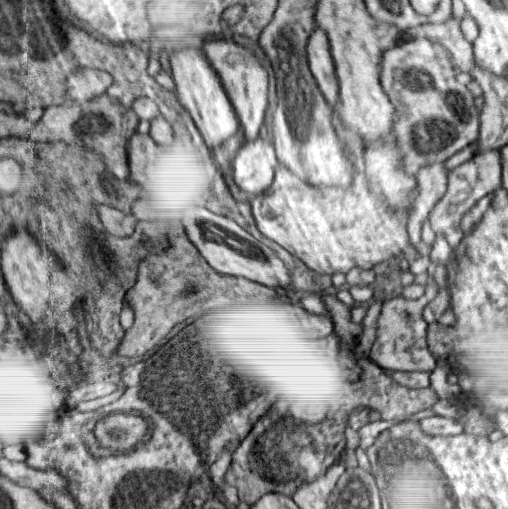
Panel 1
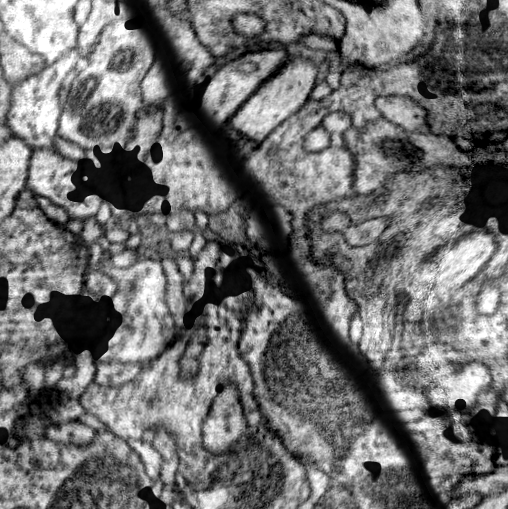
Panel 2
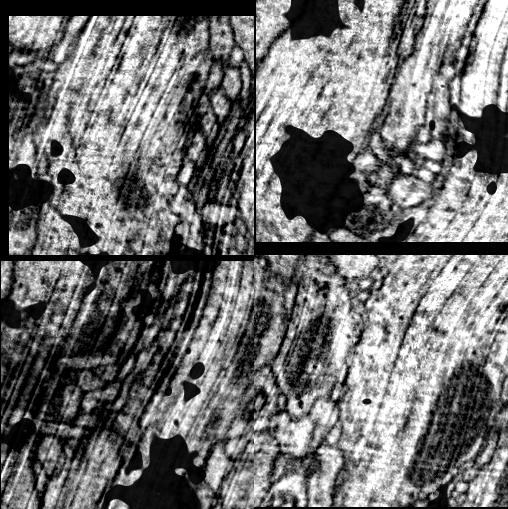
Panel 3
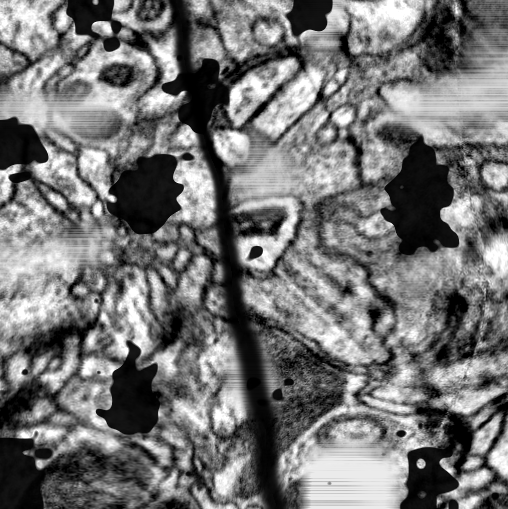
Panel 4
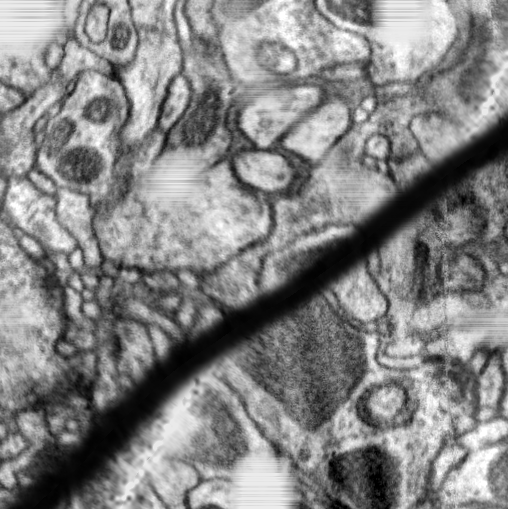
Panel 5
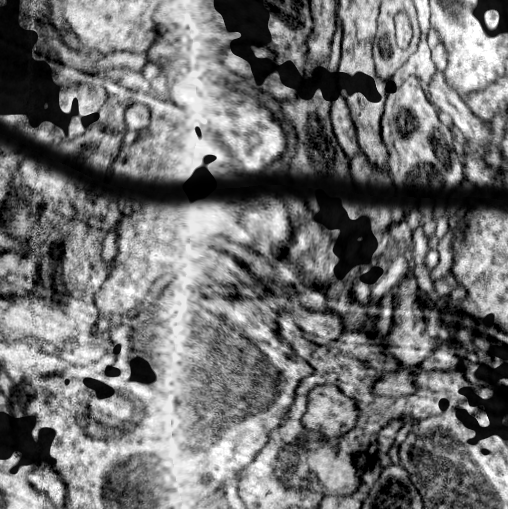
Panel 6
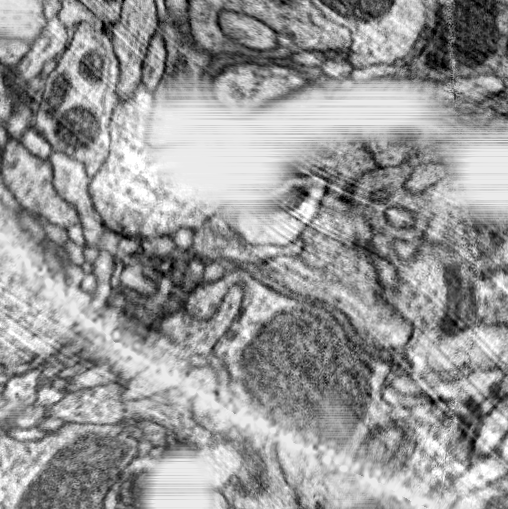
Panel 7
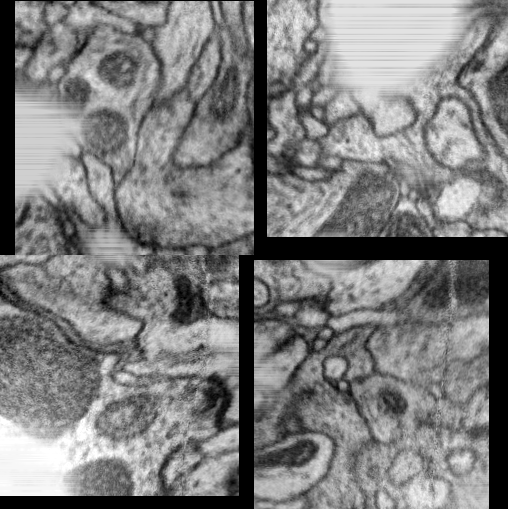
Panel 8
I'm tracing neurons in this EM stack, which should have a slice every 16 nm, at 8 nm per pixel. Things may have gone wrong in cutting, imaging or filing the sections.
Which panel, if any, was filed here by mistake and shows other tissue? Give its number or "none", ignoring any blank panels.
3

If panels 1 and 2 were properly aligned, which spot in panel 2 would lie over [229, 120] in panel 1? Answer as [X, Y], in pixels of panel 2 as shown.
[240, 117]

